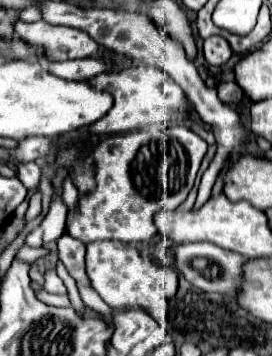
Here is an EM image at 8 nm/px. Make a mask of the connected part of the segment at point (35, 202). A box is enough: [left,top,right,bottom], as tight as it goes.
[25,191,42,220]

